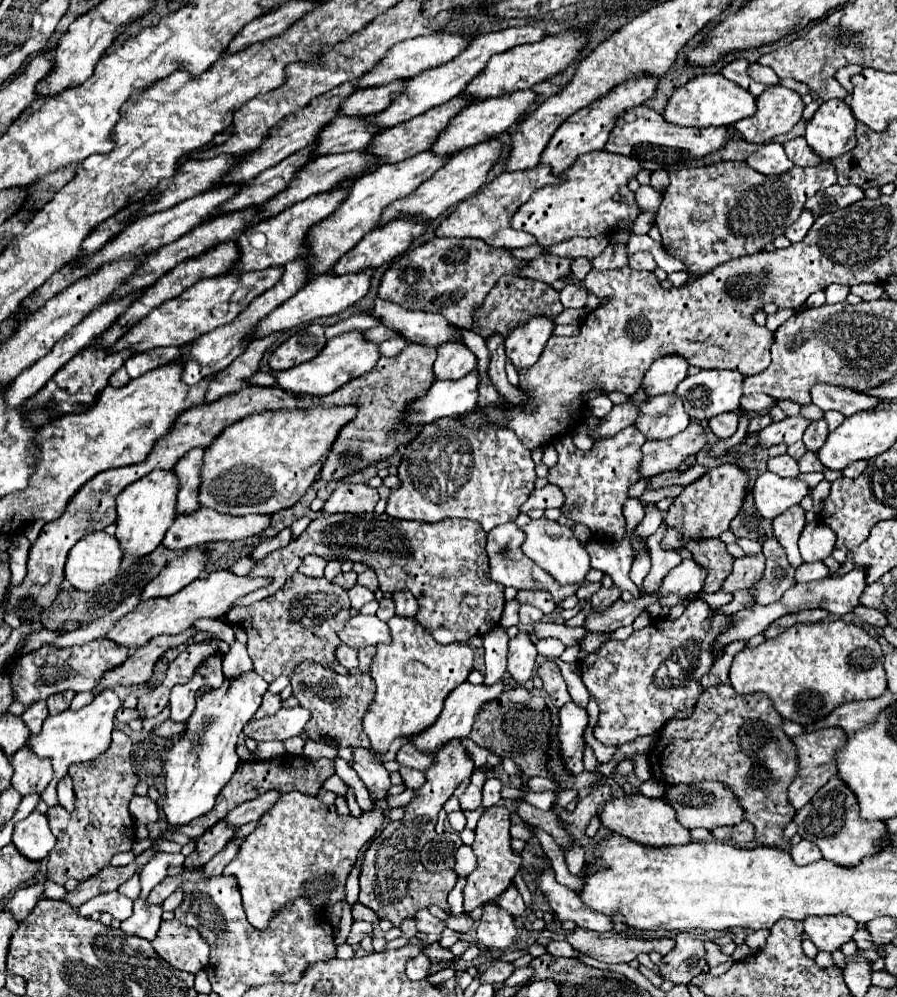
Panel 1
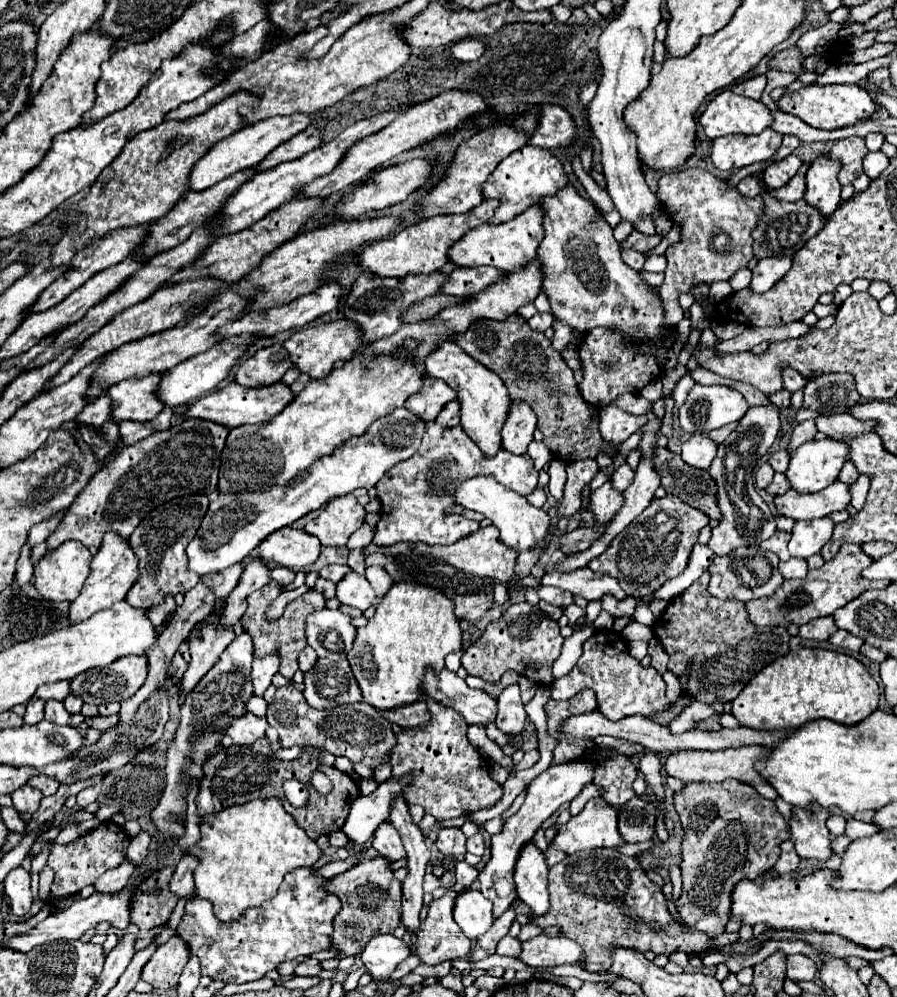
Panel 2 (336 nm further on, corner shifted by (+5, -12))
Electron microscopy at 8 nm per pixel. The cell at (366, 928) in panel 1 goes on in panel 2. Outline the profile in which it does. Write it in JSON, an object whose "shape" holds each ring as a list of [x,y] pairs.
{"shape":[[[305,959],[295,967],[295,975],[303,975],[303,977],[315,977],[321,973],[319,961],[317,959]]]}

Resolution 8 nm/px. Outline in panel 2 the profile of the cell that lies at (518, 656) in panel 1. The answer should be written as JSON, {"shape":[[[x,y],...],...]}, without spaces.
{"shape":[[[509,685],[503,689],[503,693],[497,697],[497,717],[495,725],[499,731],[509,735],[519,735],[525,729],[525,709],[519,697],[519,685]]]}

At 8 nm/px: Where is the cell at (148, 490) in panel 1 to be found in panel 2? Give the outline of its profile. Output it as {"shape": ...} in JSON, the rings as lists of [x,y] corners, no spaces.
{"shape":[[[107,533],[103,537],[103,545],[101,545],[99,553],[91,561],[91,573],[89,573],[89,579],[87,579],[81,595],[69,607],[69,623],[89,619],[93,613],[97,613],[101,609],[109,609],[117,601],[123,601],[129,587],[137,581],[137,575],[139,575],[137,557],[131,551],[127,539],[123,539],[115,533]]]}

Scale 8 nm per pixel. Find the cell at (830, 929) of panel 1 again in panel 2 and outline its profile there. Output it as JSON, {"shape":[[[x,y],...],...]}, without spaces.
{"shape":[[[791,955],[787,957],[787,977],[793,981],[807,979],[811,981],[817,975],[817,965],[805,955]]]}

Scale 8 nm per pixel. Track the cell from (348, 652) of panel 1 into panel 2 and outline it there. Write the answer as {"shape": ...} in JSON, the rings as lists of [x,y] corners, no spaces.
{"shape":[[[307,645],[305,651],[301,651],[301,655],[299,655],[299,669],[305,673],[315,665],[315,661],[317,661],[317,653]]]}

